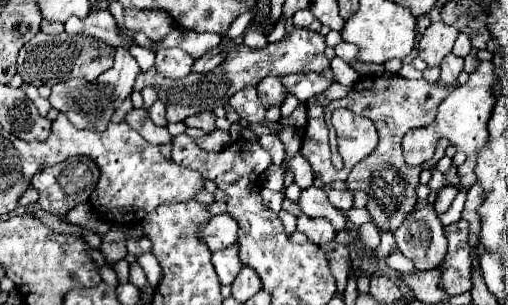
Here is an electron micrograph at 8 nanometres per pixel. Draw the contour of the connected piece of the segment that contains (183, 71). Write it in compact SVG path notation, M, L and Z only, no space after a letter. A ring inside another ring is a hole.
M181 48L159 50L155 58L155 68L167 78L185 78L193 68L193 58Z

